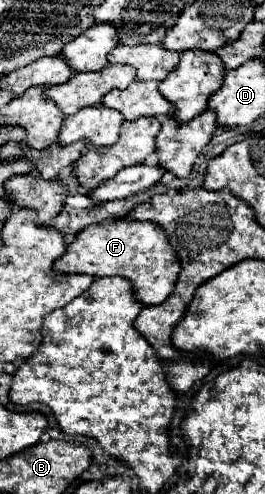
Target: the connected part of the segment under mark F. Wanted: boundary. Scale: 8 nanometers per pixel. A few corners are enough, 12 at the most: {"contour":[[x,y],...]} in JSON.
{"contour":[[129,217],[77,233],[57,273],[133,279],[163,303],[181,261],[163,227]]}

